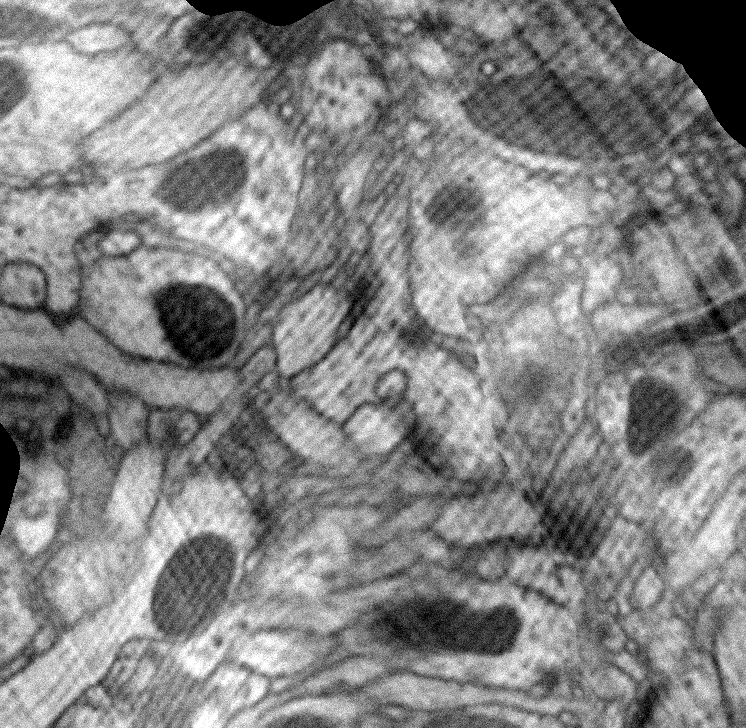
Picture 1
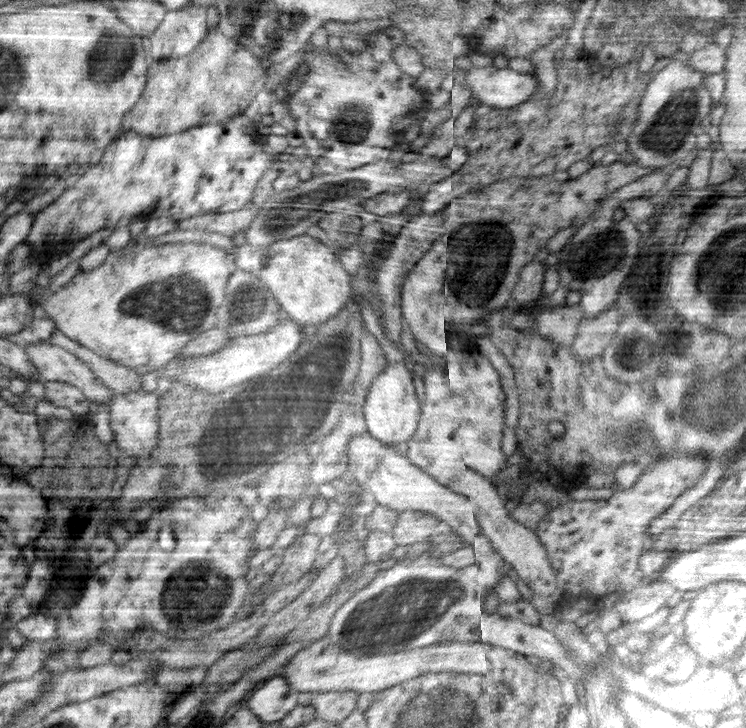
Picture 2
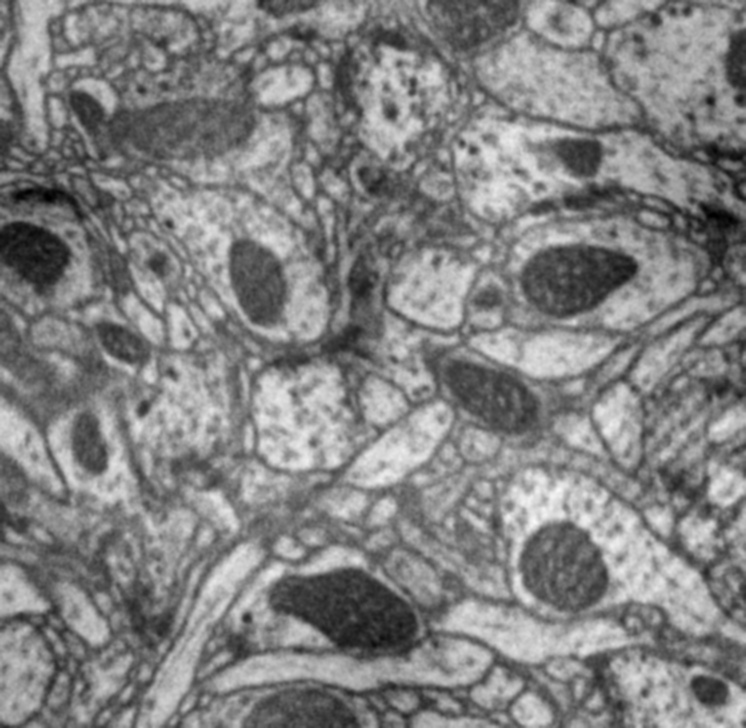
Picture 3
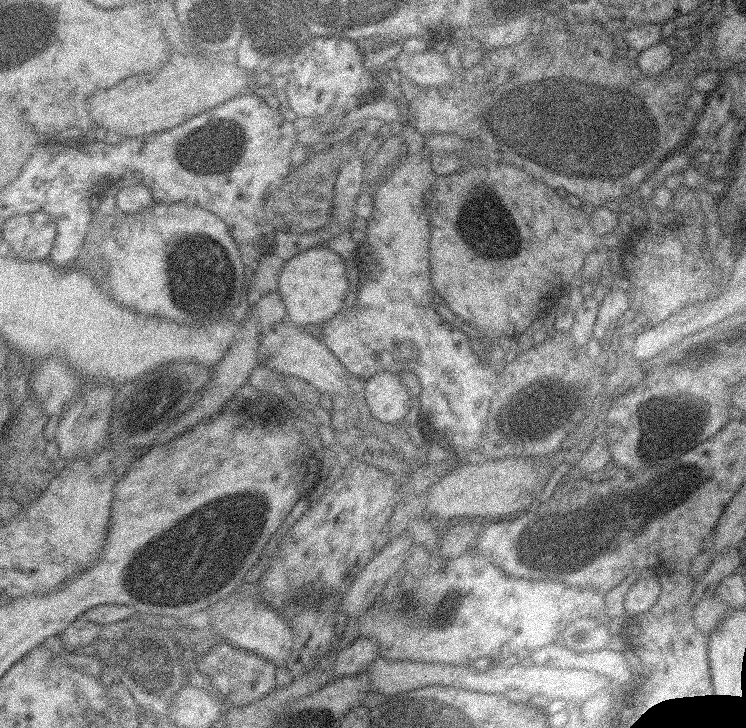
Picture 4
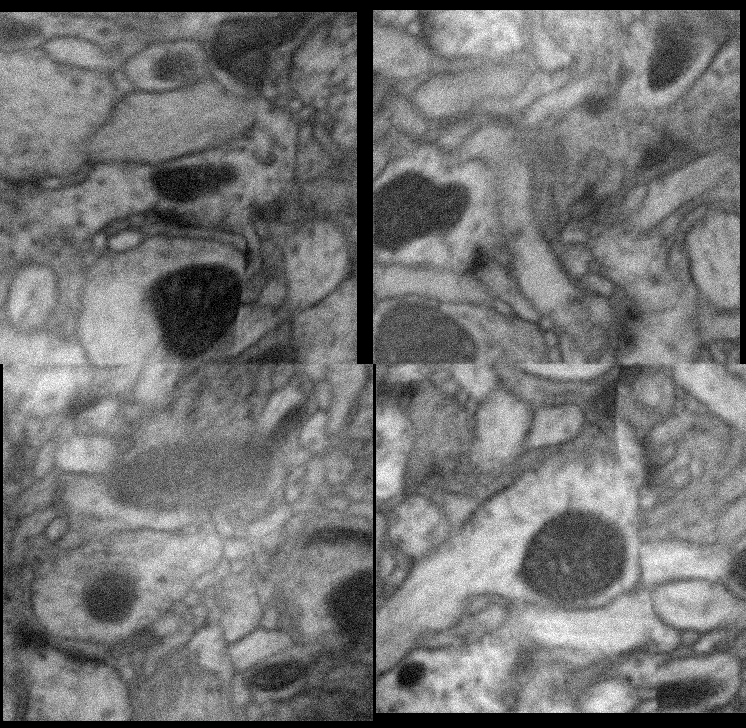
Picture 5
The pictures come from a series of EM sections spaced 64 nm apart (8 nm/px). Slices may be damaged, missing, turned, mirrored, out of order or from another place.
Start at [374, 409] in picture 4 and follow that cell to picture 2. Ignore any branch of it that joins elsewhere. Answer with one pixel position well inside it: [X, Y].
[392, 413]

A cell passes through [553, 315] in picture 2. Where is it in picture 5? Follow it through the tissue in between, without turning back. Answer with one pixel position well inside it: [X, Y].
[208, 649]

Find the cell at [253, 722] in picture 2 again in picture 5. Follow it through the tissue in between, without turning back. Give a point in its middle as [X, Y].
[606, 700]

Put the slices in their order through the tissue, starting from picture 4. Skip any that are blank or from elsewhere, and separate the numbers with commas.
4, 1, 5, 3, 2

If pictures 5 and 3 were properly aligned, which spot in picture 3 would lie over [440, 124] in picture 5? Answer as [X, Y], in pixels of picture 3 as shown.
[328, 527]

